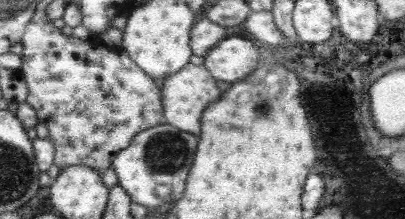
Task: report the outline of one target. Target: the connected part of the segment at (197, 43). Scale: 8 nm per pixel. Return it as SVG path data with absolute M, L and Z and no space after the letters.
M203 16L201 20L196 20L192 26L190 34L191 51L195 56L205 56L208 50L217 46L223 38L227 38L231 34L232 31L229 29Z

